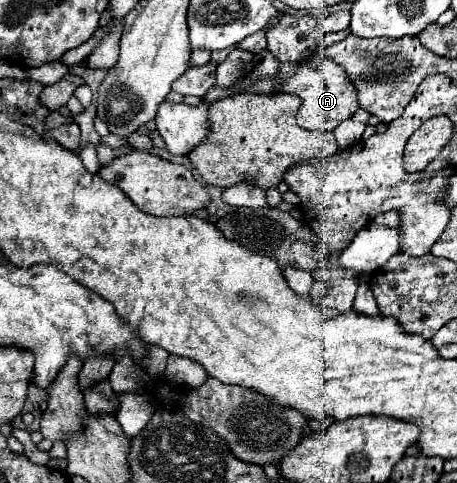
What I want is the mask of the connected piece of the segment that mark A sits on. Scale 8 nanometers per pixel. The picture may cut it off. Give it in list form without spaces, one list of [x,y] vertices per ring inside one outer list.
[[[316,52],[312,58],[302,62],[292,76],[286,76],[278,82],[280,92],[296,94],[302,98],[298,124],[306,130],[336,130],[342,120],[354,116],[358,106],[358,94],[354,84],[350,82],[346,70],[338,66],[334,60],[326,58],[324,52]]]

